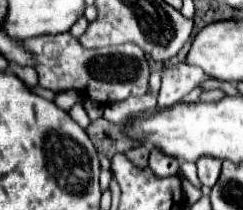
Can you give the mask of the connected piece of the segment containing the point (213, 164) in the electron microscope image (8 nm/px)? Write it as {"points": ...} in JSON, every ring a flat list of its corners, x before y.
{"points":[[200,157,196,161,196,169,198,169,198,177,202,181,202,185,208,185,212,187,216,181,218,181,218,175,220,175,220,167,222,167,222,161,216,159,216,157]]}

